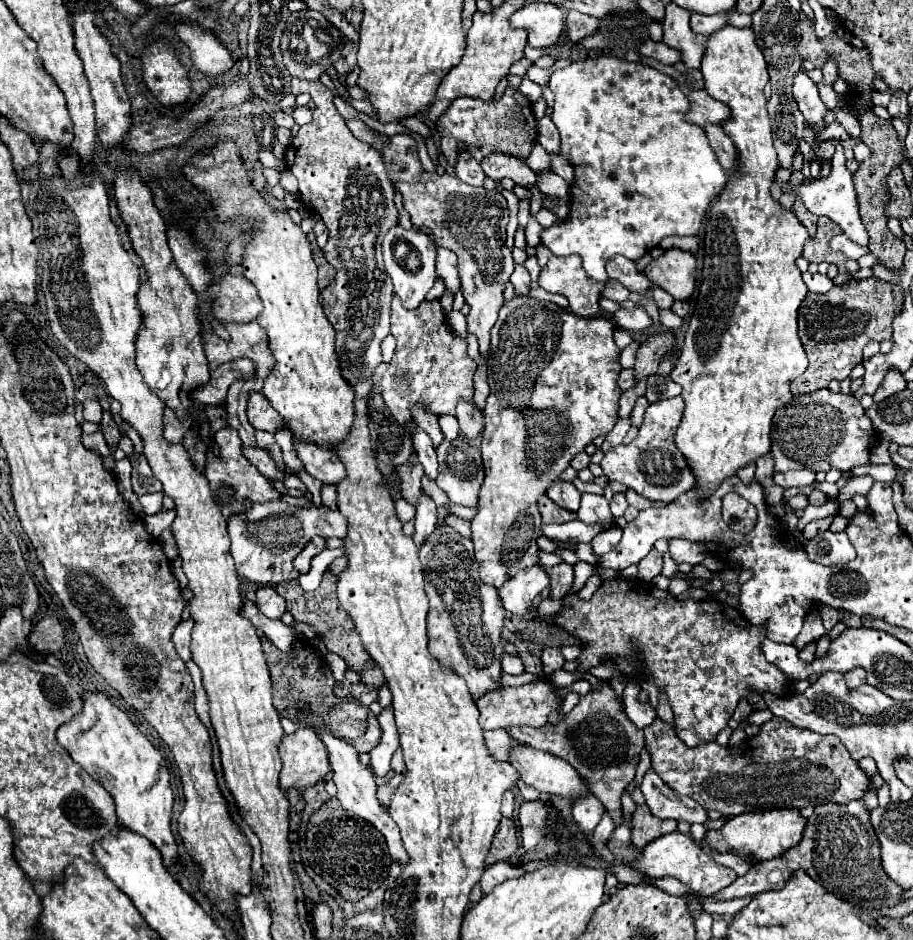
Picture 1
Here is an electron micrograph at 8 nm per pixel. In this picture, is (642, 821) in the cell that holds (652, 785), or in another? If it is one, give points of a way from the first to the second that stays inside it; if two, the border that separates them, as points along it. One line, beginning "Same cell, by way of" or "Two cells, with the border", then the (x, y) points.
Two cells, with the border (646, 805), (649, 807), (650, 813), (652, 813), (652, 815), (655, 815), (657, 818), (675, 819), (678, 822)

